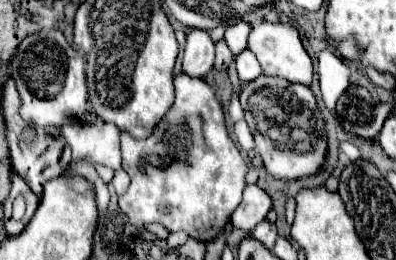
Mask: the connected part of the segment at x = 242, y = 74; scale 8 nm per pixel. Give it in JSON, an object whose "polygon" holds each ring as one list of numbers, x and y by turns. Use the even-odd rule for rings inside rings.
{"polygon":[[245,49,237,55,237,73,239,73,239,79,243,83,249,83,249,81,253,81,255,77,261,75,261,65,249,49]]}

